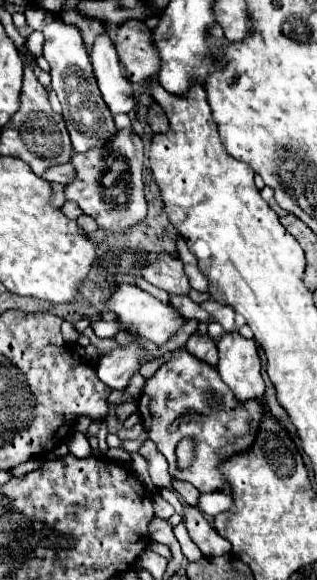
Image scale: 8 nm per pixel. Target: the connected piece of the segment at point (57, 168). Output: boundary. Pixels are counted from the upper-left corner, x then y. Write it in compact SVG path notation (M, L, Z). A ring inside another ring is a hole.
M63 163L63 165L53 165L45 171L43 179L47 183L69 183L69 179L73 179L73 167L69 167L69 163Z

